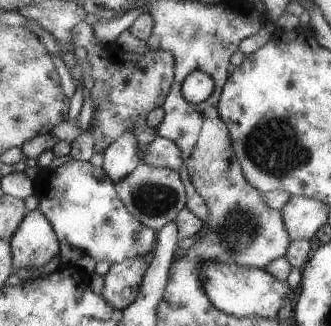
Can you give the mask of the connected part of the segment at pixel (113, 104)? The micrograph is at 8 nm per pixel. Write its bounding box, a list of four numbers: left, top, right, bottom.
[69,20,174,162]

